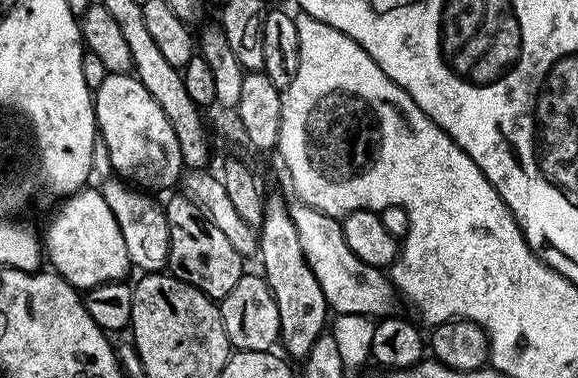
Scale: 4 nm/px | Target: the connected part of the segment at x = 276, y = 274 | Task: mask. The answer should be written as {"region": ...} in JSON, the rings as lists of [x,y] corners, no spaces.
{"region":[[[270,195],[264,205],[264,221],[258,231],[257,258],[262,259],[261,274],[272,289],[272,297],[276,297],[276,309],[280,309],[278,337],[280,347],[283,347],[281,350],[291,360],[301,361],[312,345],[316,345],[316,337],[327,330],[328,308],[324,289],[320,289],[320,281],[316,281],[316,273],[312,273],[312,265],[308,265],[304,257],[304,245],[300,245],[300,233],[296,233],[287,200],[278,195]]]}

